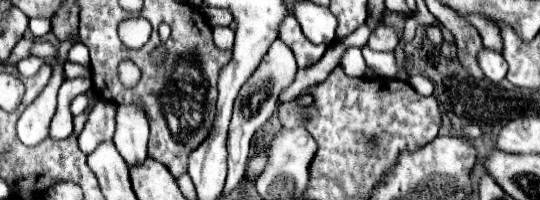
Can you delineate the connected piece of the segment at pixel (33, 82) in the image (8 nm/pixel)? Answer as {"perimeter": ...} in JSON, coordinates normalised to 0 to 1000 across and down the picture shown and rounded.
{"perimeter":[[[85,320],[67,380],[59,380],[59,390],[41,390],[37,370],[33,370],[33,390],[44,410],[44,430],[48,430],[48,470],[44,470],[44,500],[41,500],[41,520],[37,520],[37,540],[48,540],[52,520],[59,520],[63,510],[63,490],[81,450],[81,430],[89,420],[89,390],[93,390],[93,330]]]}

